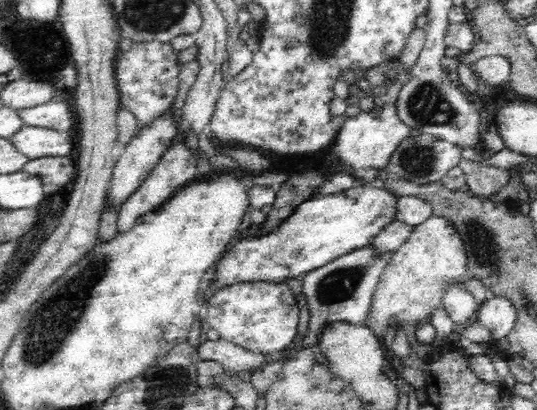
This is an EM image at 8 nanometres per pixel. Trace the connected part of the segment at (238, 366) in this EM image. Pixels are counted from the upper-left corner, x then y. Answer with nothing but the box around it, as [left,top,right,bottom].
[197,339,265,372]

